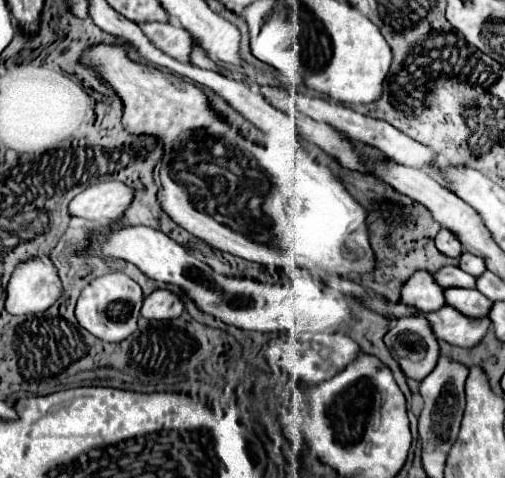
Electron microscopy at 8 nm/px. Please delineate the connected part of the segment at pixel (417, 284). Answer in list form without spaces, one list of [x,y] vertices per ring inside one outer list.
[[[417,271],[403,287],[401,301],[423,311],[435,311],[445,305],[443,287],[437,285],[431,271]]]

